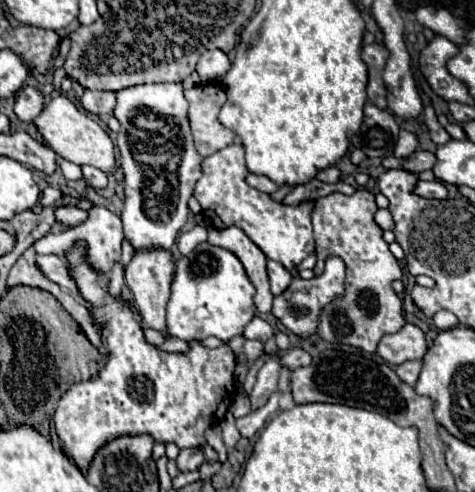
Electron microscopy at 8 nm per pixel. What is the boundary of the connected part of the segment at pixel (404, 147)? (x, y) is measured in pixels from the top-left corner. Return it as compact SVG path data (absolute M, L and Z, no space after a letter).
M401 129L395 147L394 156L404 159L417 149L418 139L415 134Z

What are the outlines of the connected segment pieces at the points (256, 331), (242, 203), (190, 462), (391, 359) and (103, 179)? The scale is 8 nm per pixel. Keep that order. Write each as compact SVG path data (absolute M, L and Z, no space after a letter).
M253 317L253 321L245 327L245 333L243 333L245 339L257 339L257 341L267 341L273 337L273 329L267 321L263 321L261 317Z
M233 143L233 145L229 145L229 147L221 149L221 151L205 157L203 163L201 163L201 169L203 169L203 175L197 181L193 195L201 203L203 217L209 219L215 229L225 229L225 227L231 227L231 225L239 227L267 255L267 259L273 259L273 261L281 263L289 271L297 269L297 265L315 249L313 227L311 227L311 209L313 209L313 203L311 201L305 201L305 203L299 203L297 207L287 207L283 203L273 201L269 197L269 194L261 193L261 191L249 187L245 183L245 177L247 177L249 171L245 167L245 149L243 149L243 145Z
M183 449L177 457L177 469L179 471L195 471L203 463L203 451L201 449Z
M405 325L399 333L385 335L377 347L377 355L383 357L389 365L401 365L403 361L423 359L427 351L425 335L415 325Z
M83 165L83 179L95 189L95 191L101 191L107 187L107 175L97 169L97 167L91 167L91 165Z

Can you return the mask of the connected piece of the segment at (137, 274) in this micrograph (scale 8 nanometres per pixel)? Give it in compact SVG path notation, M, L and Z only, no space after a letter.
M147 249L141 253L135 253L131 263L125 269L125 285L135 295L135 305L143 317L145 327L165 331L165 305L169 297L169 287L173 281L175 265L171 261L171 251L165 249Z

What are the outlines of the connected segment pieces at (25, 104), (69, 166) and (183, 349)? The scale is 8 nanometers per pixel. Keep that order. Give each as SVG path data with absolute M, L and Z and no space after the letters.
M23 87L17 93L17 101L15 101L15 115L23 121L23 123L33 123L33 119L43 111L43 95L41 91L37 91L35 87Z
M59 157L59 167L61 167L65 179L81 179L81 167L79 165L75 165L75 163L65 161L65 159Z
M173 339L173 341L163 341L157 349L159 351L167 351L167 353L187 353L187 343L185 341L179 341L179 339Z

